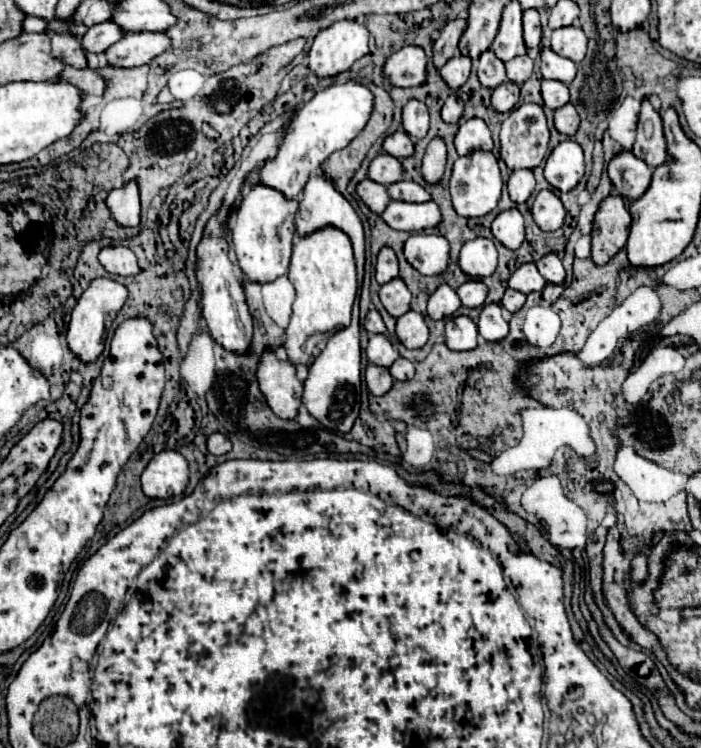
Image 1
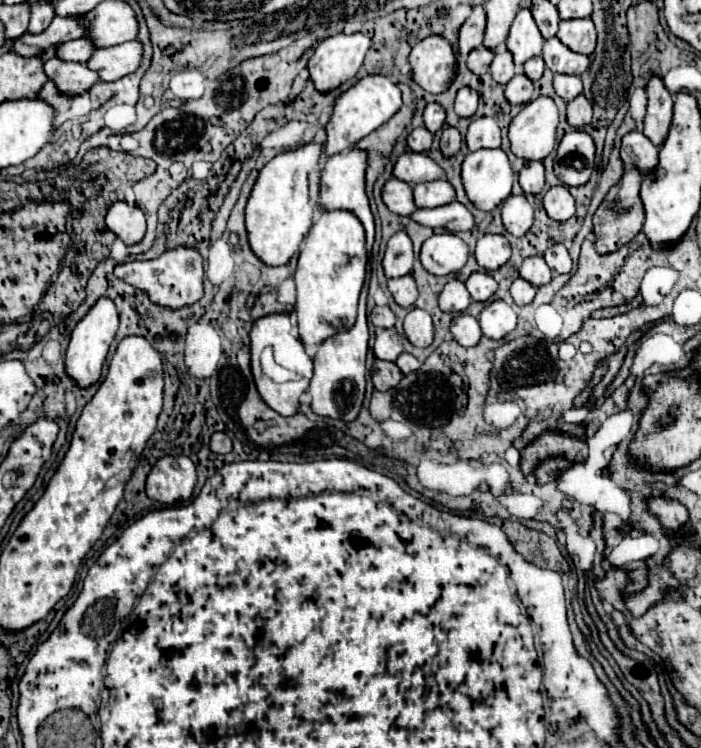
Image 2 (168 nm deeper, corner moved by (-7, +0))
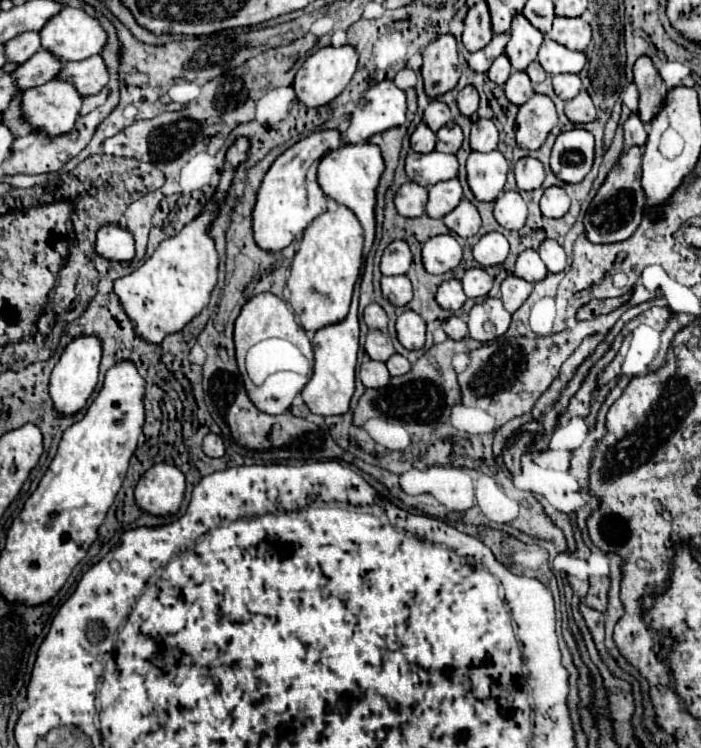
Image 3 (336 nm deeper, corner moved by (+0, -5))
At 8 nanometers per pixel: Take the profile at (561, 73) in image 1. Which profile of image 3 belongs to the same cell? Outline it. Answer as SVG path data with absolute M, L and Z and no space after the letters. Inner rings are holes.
M544 38L538 52L538 62L548 74L578 74L586 66L586 56L584 52L568 50L558 42Z

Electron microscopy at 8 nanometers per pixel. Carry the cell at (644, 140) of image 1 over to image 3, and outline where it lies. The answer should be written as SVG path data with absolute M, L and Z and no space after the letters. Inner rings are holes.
M642 56L634 64L634 84L640 92L640 110L638 116L644 124L652 122L654 116L662 110L664 98L666 98L666 86L660 78L658 70L654 68L652 60Z

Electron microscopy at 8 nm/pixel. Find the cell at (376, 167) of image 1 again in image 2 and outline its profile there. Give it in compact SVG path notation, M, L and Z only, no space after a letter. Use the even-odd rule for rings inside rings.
M407 151L407 153L403 153L399 157L399 161L397 161L395 169L393 169L393 175L397 179L401 179L401 181L417 185L417 183L441 179L441 177L445 177L445 171L427 153Z

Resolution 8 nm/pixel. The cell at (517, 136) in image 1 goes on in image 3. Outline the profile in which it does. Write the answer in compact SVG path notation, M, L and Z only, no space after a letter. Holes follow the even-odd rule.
M534 94L520 106L516 116L516 144L524 150L538 150L550 130L556 126L558 116L554 102L548 96Z

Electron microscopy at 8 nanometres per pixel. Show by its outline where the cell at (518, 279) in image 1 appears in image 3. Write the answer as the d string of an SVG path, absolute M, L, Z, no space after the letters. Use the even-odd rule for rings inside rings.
M524 250L524 252L518 256L514 276L522 278L522 280L526 280L526 282L536 284L536 282L544 280L546 274L548 274L548 270L546 270L546 266L544 266L544 262L540 260L540 256L538 256L536 250Z

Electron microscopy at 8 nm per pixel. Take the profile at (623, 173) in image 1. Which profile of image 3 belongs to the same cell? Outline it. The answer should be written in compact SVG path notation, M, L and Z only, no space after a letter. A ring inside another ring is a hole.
M632 114L626 122L624 122L624 148L632 148L632 146L644 146L646 144L646 126L640 122L638 114Z

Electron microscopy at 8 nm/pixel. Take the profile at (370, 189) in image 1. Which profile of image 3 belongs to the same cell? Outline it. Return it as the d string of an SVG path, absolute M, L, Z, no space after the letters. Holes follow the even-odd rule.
M406 182L400 186L400 190L394 196L394 206L400 216L406 218L416 218L424 214L424 204L426 204L426 188Z

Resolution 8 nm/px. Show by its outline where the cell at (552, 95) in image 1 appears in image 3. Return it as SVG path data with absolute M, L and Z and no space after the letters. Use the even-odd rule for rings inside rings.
M556 74L556 76L552 76L552 86L554 86L554 92L558 98L572 100L580 92L582 82L576 74Z

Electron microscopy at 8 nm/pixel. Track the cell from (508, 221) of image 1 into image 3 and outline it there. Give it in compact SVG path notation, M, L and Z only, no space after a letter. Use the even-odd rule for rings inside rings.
M502 192L500 198L496 198L494 218L502 228L520 230L526 222L526 216L528 216L526 202L518 192Z

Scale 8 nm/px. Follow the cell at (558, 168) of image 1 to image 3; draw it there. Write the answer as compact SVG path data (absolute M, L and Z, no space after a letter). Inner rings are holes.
M574 128L558 134L550 156L550 168L562 182L566 184L582 182L582 178L590 172L592 162L594 162L594 138L588 130Z

